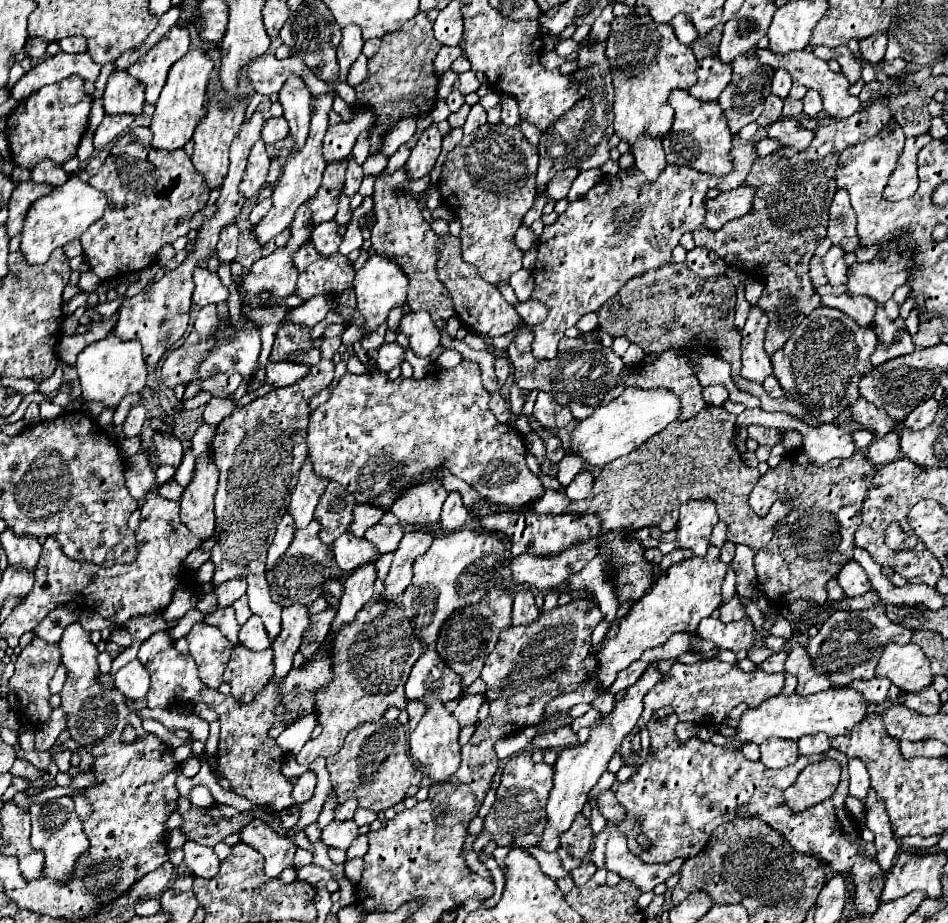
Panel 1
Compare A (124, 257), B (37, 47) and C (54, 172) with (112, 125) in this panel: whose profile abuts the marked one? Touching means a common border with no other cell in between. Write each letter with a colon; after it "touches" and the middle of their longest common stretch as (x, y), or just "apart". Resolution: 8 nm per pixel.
A: touches (117, 136)
B: apart
C: apart

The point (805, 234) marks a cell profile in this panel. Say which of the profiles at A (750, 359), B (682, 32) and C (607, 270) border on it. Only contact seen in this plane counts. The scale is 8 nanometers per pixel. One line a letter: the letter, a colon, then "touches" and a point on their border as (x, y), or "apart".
A: touches (766, 329)
B: apart
C: touches (750, 168)

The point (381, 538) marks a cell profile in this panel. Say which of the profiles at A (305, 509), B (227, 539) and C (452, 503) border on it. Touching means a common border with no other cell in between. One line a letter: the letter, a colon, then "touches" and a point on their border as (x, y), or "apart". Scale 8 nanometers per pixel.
A: apart
B: apart
C: apart

